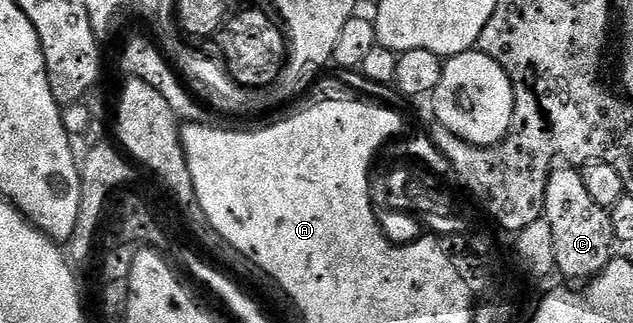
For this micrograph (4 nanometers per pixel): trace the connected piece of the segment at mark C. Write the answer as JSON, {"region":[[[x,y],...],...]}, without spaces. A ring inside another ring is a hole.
{"region":[[[556,167],[549,172],[543,217],[550,223],[550,232],[554,235],[554,259],[559,276],[573,277],[574,280],[580,281],[579,283],[584,283],[608,266],[614,256],[612,245],[617,244],[612,226],[612,215],[609,210],[598,207],[594,199],[590,199],[590,194],[586,191],[586,183],[582,183],[579,168]]]}

